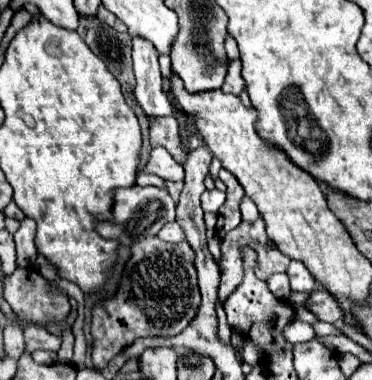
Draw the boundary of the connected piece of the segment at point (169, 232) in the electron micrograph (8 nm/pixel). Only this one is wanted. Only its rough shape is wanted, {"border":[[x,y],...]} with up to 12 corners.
{"border":[[168,222],[158,232],[164,242],[184,240],[178,222]]}

